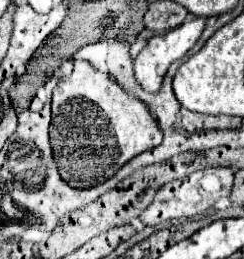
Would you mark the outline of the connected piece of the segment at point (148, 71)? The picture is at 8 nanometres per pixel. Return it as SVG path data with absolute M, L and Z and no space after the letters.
M190 17L186 23L166 33L156 33L134 59L134 75L146 91L158 91L168 67L182 59L200 39L206 17Z

